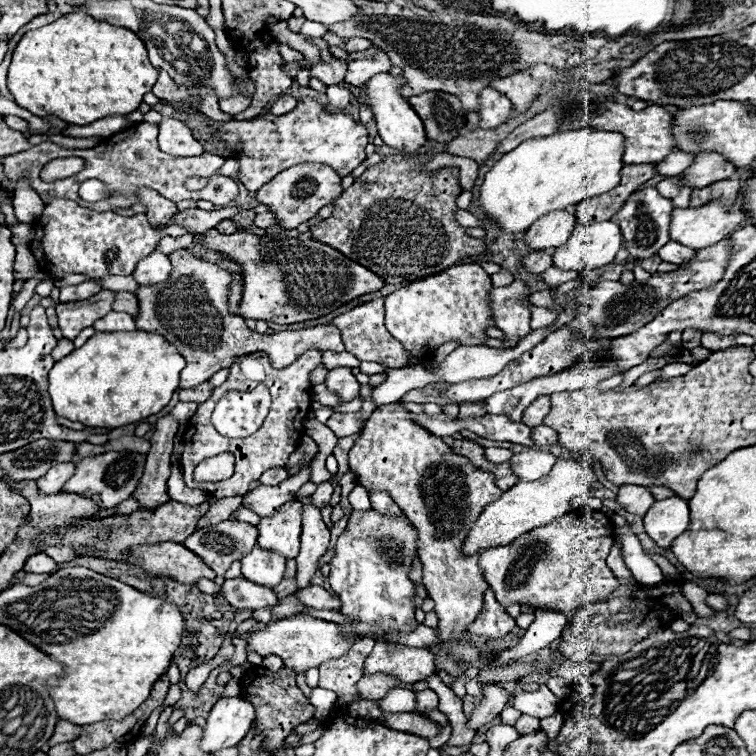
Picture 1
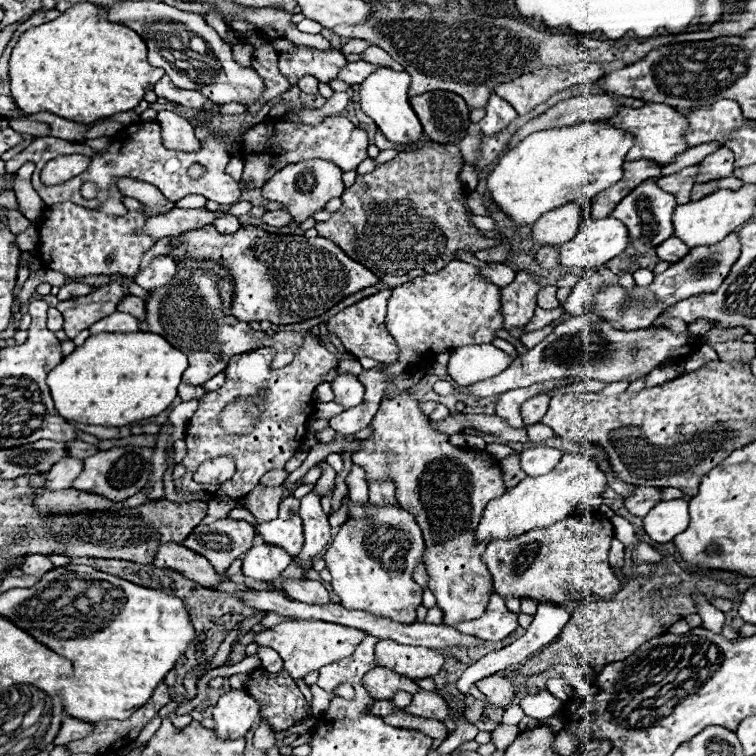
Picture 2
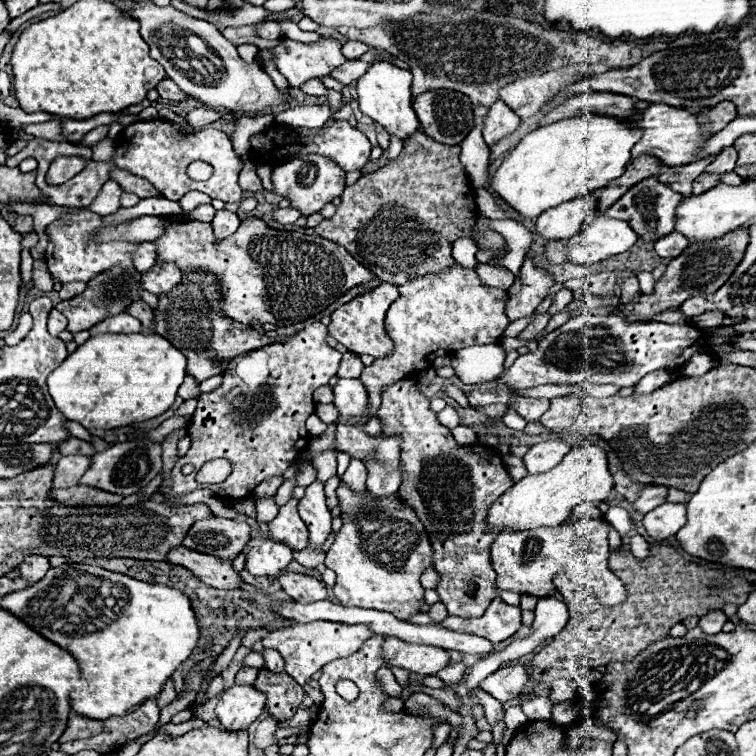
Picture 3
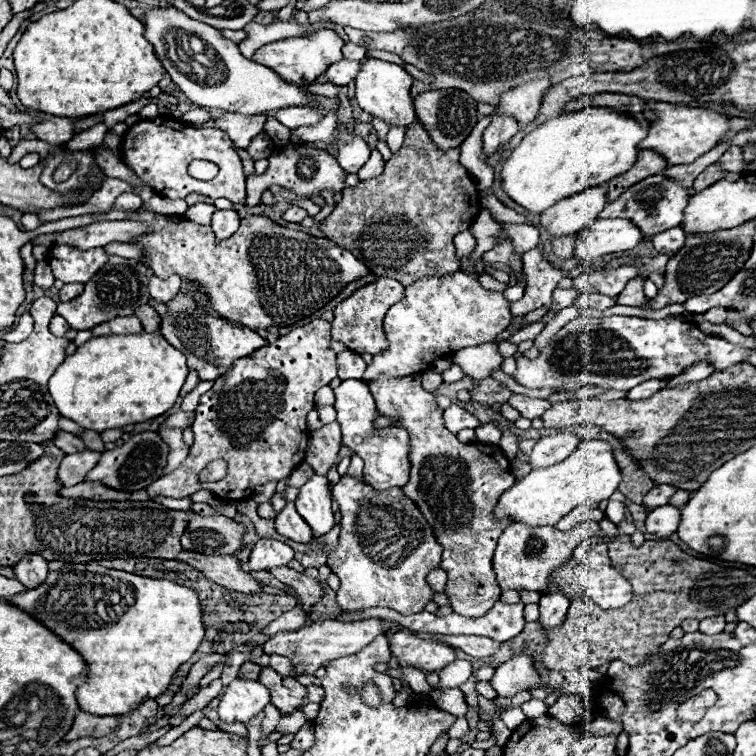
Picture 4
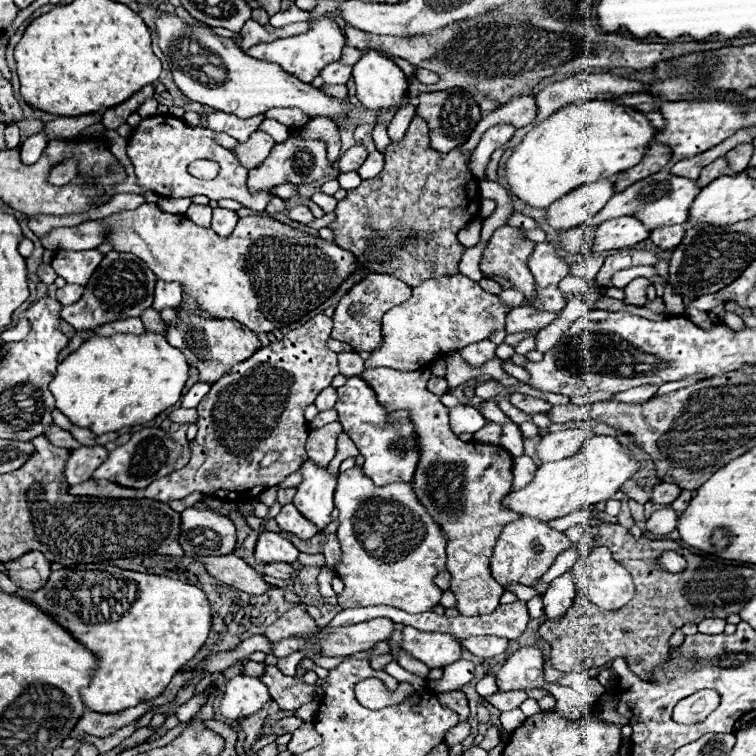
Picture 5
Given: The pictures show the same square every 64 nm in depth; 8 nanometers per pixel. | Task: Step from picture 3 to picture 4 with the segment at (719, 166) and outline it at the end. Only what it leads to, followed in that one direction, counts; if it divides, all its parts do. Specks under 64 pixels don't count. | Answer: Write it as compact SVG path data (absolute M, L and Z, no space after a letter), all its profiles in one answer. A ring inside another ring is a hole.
M740 146L728 148L728 150L722 154L722 158L718 160L720 168L724 168L724 170L728 170L728 172L742 172L744 166L746 166L746 162L742 160L742 152L744 152L744 150L742 150Z

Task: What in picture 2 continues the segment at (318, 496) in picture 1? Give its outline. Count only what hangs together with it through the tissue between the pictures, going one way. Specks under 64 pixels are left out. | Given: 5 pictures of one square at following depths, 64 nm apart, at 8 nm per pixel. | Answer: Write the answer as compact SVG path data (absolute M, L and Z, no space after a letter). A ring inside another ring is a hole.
M322 460L322 462L320 462L320 468L322 468L322 476L320 476L320 478L318 478L318 482L316 482L316 490L318 490L318 494L320 494L320 496L324 496L324 494L330 490L330 486L334 484L336 470L334 470L326 460Z

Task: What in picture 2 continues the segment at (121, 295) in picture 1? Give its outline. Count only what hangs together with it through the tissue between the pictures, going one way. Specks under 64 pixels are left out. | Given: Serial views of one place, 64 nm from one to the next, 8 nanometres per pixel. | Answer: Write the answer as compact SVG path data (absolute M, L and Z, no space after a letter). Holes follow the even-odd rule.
M130 296L128 300L122 300L122 306L118 306L118 310L120 312L128 312L128 314L136 316L138 320L144 320L146 318L146 304L138 296Z

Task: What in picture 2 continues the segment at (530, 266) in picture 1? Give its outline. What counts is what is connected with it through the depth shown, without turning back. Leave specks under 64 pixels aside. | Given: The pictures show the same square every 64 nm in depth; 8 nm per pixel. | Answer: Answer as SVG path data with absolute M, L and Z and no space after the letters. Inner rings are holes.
M542 246L538 252L536 252L536 260L542 268L556 268L560 264L558 260L558 250L560 246Z

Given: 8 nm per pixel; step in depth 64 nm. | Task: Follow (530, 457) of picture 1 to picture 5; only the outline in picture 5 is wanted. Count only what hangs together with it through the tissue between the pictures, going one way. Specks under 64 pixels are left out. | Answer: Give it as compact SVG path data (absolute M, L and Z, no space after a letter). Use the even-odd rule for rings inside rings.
M568 428L568 430L560 430L560 432L550 432L550 434L542 436L542 440L538 444L538 456L542 462L562 460L562 458L578 452L578 448L584 444L584 440L588 440L592 436L594 436L592 428L588 428L588 430Z

